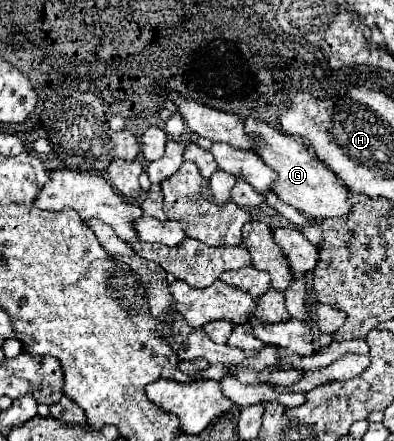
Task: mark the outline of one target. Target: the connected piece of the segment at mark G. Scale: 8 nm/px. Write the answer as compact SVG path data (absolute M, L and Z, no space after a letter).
M248 116L242 120L244 122L244 130L246 134L252 134L260 140L260 144L256 146L256 154L276 172L276 180L272 182L272 190L278 194L278 198L290 206L294 206L298 212L306 214L306 216L314 216L314 218L344 218L350 212L350 202L348 202L348 190L346 186L342 186L342 182L338 182L338 176L322 166L322 162L318 162L318 158L314 154L310 154L306 150L306 146L290 136L290 134L282 134L276 132L274 128L270 128L268 124Z

